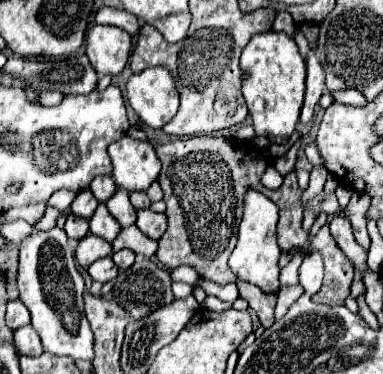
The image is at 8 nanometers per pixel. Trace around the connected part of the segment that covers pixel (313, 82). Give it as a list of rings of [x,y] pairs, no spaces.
[[[310,50],[308,54],[308,78],[306,78],[306,98],[304,98],[304,106],[302,106],[302,114],[300,114],[300,122],[302,124],[310,124],[314,118],[314,108],[320,100],[324,92],[324,72],[322,66],[318,62],[318,58],[314,56],[314,52]]]

